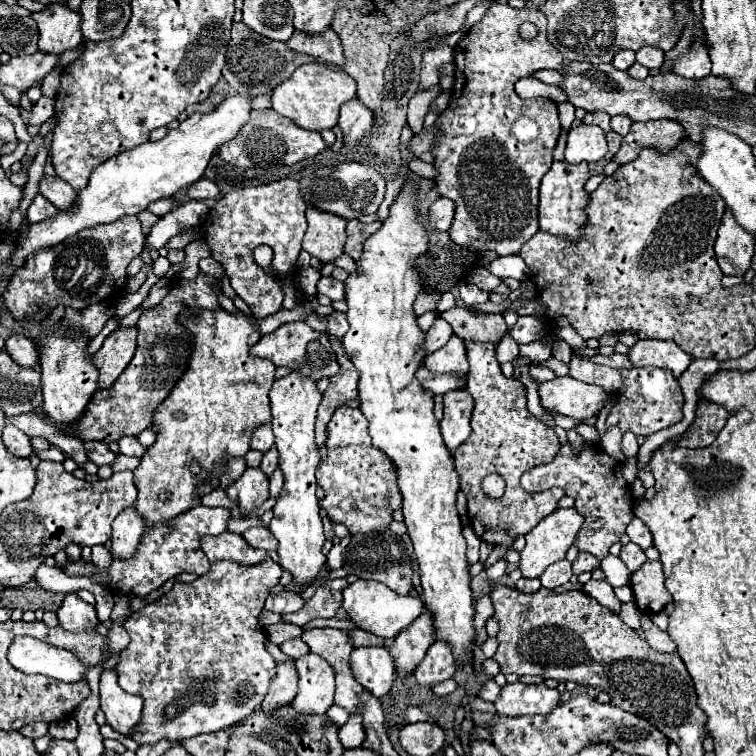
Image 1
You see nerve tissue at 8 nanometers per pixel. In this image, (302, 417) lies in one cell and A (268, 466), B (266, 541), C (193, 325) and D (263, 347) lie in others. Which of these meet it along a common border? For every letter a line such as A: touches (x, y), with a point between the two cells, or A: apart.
A: touches (277, 455)
B: touches (274, 537)
C: touches (269, 401)
D: touches (305, 376)

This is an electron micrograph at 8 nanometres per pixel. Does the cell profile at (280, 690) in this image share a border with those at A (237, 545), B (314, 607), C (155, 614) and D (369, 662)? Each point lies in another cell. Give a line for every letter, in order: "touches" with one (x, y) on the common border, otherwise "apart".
A: apart
B: apart
C: touches (268, 684)
D: apart

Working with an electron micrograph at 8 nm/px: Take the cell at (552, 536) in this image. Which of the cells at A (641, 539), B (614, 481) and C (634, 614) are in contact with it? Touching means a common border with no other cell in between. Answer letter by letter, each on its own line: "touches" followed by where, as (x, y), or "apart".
A: apart
B: touches (581, 524)
C: apart

